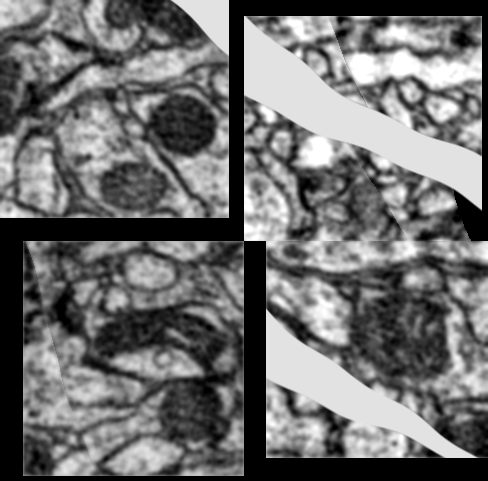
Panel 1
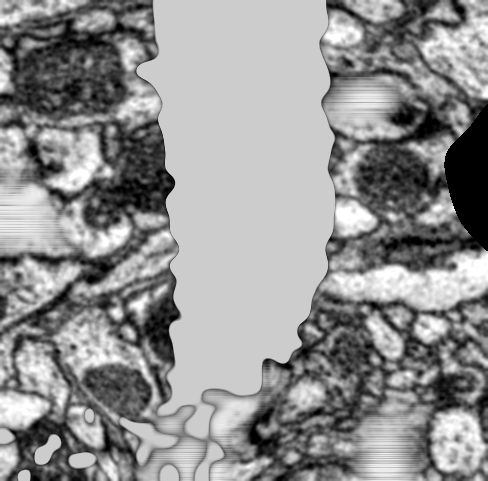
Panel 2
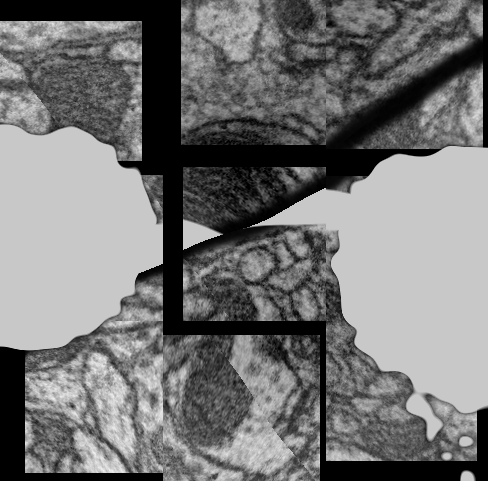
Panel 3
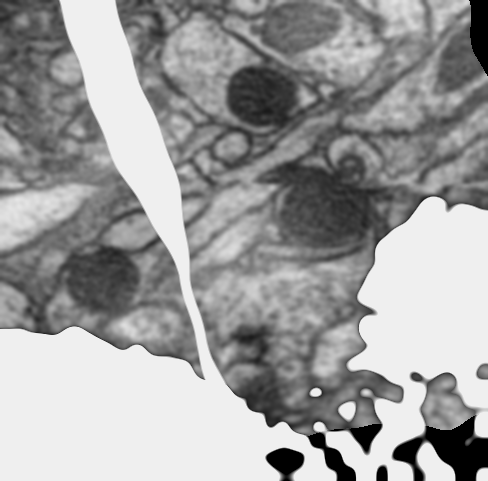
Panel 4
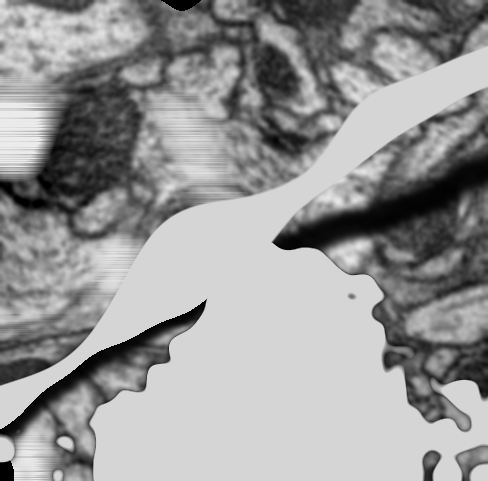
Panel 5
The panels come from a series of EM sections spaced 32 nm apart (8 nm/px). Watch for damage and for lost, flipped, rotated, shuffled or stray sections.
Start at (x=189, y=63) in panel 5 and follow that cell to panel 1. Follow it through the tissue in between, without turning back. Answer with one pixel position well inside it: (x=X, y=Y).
(x=487, y=301)

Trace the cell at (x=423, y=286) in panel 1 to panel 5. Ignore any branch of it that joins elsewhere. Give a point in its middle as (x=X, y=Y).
(x=149, y=72)

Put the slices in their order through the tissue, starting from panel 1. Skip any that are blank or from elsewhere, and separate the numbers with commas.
1, 2, 4, 3, 5

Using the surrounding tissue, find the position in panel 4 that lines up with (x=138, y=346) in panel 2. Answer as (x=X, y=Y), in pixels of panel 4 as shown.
(x=292, y=71)

